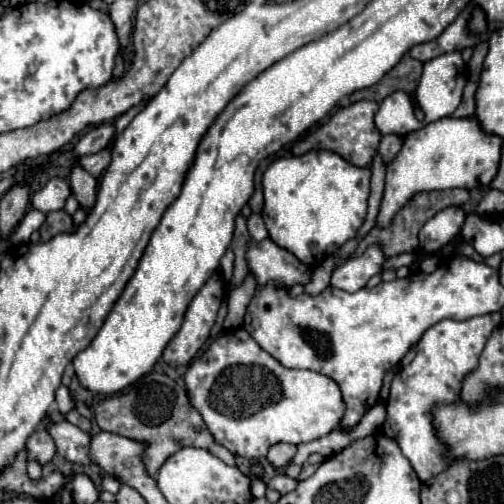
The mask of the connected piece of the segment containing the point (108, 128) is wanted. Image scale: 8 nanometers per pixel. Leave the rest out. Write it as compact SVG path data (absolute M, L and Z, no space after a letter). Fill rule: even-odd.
M101 124L93 130L89 130L79 144L75 146L75 154L77 156L85 156L85 154L95 154L99 150L103 150L115 136L115 124Z

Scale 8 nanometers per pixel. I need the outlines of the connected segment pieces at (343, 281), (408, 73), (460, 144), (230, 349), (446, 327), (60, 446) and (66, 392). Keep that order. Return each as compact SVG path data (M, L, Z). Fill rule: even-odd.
M373 244L361 256L351 258L343 266L339 266L331 276L331 286L345 292L357 292L369 282L371 276L383 270L385 260L387 256L383 254L383 248Z
M405 54L401 58L401 62L391 72L387 72L375 86L353 92L351 102L357 102L357 100L381 102L385 96L399 92L399 90L411 94L415 90L415 86L419 84L421 72L423 72L423 62L413 60L409 54Z
M441 118L417 132L409 132L399 154L387 164L389 176L385 176L385 196L377 226L391 226L393 216L413 198L413 194L447 188L487 188L499 168L501 142L499 136L483 132L475 118Z
M243 328L229 330L215 338L211 346L189 364L185 386L189 402L201 414L213 440L225 446L231 454L249 460L265 458L267 450L279 442L301 444L329 434L337 428L337 420L341 420L341 412L345 410L345 404L341 404L341 390L333 380L313 370L289 370L281 366Z
M499 312L475 316L463 322L457 320L437 322L417 342L415 358L407 366L403 366L391 382L391 394L385 406L387 418L383 422L383 434L391 440L395 438L403 456L411 462L421 482L429 480L429 476L435 476L437 472L445 470L451 464L451 458L447 456L447 448L435 436L435 428L431 424L433 404L435 402L449 404L459 400L461 376L465 376L465 372L469 372L469 368L477 364L477 356L481 354L485 340L491 336L497 324L501 324Z
M67 420L51 424L47 428L49 436L53 438L57 452L69 460L69 462L79 462L79 464L89 464L89 440L91 434L83 432L81 428L69 424Z
M61 386L61 388L57 390L57 398L55 398L55 402L57 402L57 408L59 408L59 412L61 412L61 414L67 414L67 412L73 408L71 390L69 390L67 386Z

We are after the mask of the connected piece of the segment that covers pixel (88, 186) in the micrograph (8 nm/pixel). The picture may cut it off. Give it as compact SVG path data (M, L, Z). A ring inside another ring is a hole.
M77 164L71 172L71 188L81 208L89 212L95 206L95 198L97 198L97 178L93 178Z

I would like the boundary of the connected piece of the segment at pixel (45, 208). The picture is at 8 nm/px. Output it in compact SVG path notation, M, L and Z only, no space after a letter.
M53 178L33 196L33 206L41 212L53 212L53 210L63 210L65 200L71 196L71 188L65 180Z

